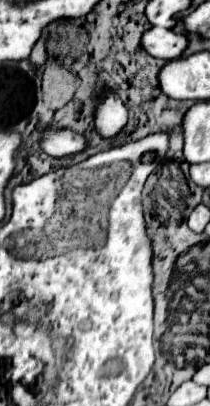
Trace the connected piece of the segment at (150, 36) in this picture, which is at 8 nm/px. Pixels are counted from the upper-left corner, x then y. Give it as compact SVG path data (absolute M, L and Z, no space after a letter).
M150 28L142 36L142 46L148 54L162 60L174 60L180 58L182 52L188 46L188 38L184 34L178 34L174 30L166 28Z

